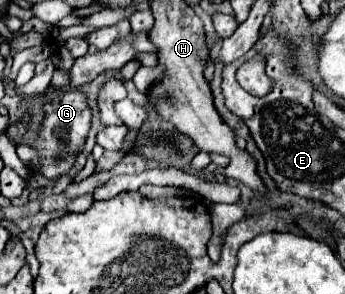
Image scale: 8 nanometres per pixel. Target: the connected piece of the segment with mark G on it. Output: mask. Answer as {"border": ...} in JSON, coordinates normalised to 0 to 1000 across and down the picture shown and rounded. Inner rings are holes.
{"border":[[[142,296],[130,310],[130,412],[113,439],[107,486],[101,493],[55,486],[49,493],[55,541],[96,588],[119,588],[136,609],[159,616],[183,602],[217,561],[223,527],[246,500],[246,480],[264,439],[264,405],[270,405],[270,384],[252,357],[252,330],[235,310],[183,310],[183,303]]]}

